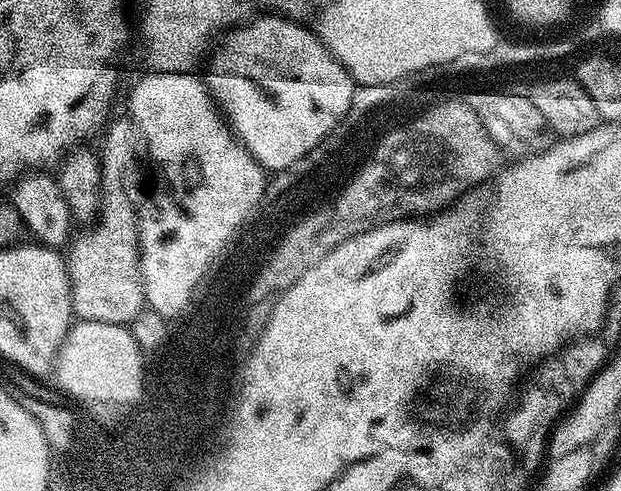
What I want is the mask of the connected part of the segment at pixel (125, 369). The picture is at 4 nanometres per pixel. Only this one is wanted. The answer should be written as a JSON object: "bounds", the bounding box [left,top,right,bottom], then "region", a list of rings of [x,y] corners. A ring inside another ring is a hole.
{"bounds":[54,320,144,400],"region":[[[80,320],[73,323],[72,329],[64,339],[64,345],[56,356],[54,377],[62,391],[74,400],[77,396],[97,396],[97,398],[116,398],[118,395],[136,396],[140,386],[140,358],[144,352],[138,346],[131,327],[110,322]]]}

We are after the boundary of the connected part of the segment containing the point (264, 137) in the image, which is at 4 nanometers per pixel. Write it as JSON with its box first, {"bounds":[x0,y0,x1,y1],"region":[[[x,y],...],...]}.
{"bounds":[202,14,357,173],"region":[[[260,14],[257,20],[249,19],[247,22],[241,23],[239,26],[231,29],[219,41],[218,47],[207,57],[208,73],[203,73],[202,79],[208,85],[208,91],[212,93],[212,98],[216,102],[216,107],[221,113],[226,114],[226,119],[233,132],[236,133],[236,139],[243,144],[244,149],[248,151],[253,158],[264,167],[269,173],[283,173],[285,170],[295,169],[305,156],[310,155],[316,147],[319,146],[340,124],[347,112],[350,110],[351,98],[355,94],[357,85],[354,83],[351,74],[343,68],[338,61],[332,56],[331,50],[327,48],[321,41],[319,35],[315,31],[312,32],[303,23],[295,20],[289,20],[279,14]]]}

